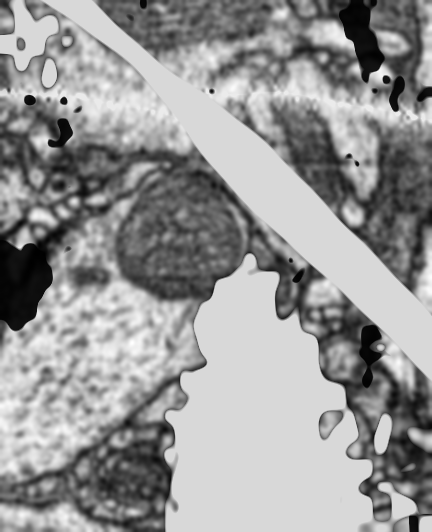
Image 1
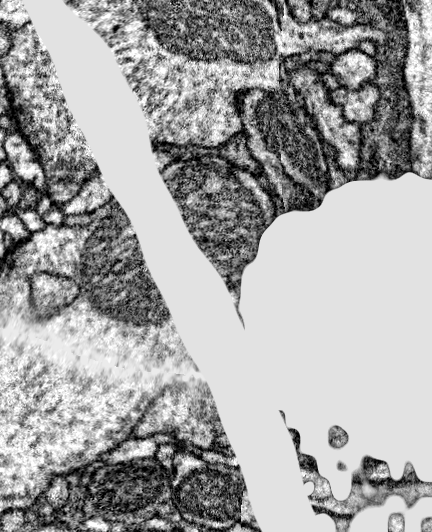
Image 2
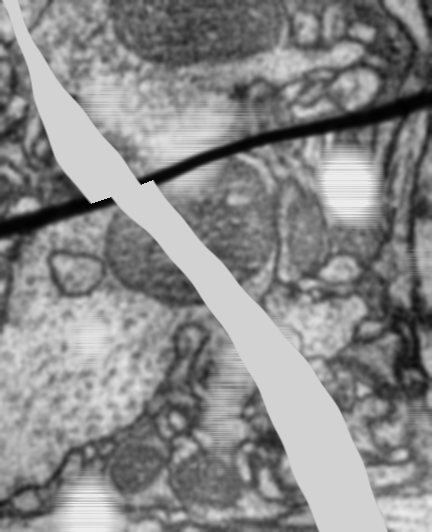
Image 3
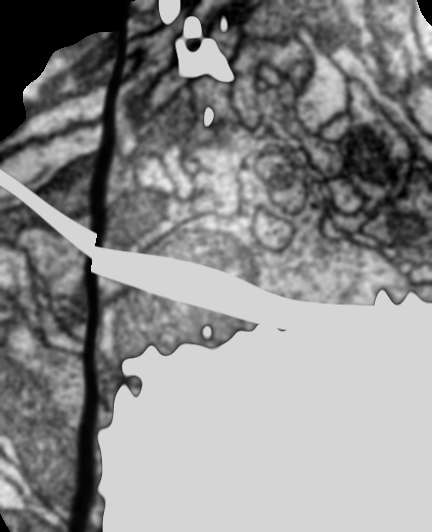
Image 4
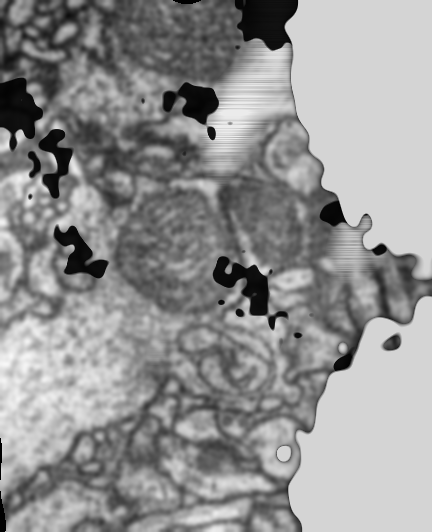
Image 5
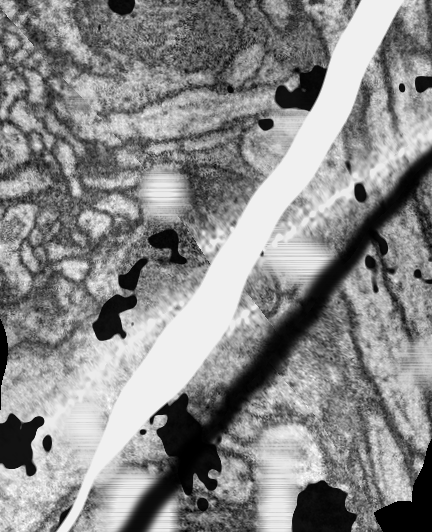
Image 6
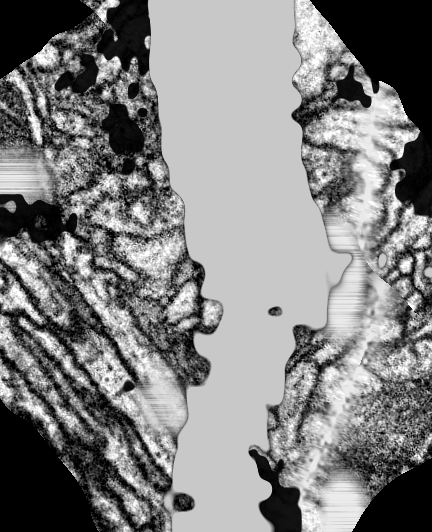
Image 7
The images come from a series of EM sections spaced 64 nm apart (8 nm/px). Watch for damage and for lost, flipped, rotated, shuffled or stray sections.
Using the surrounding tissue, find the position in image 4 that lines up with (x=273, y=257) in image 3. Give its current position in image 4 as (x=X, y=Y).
(x=179, y=228)

